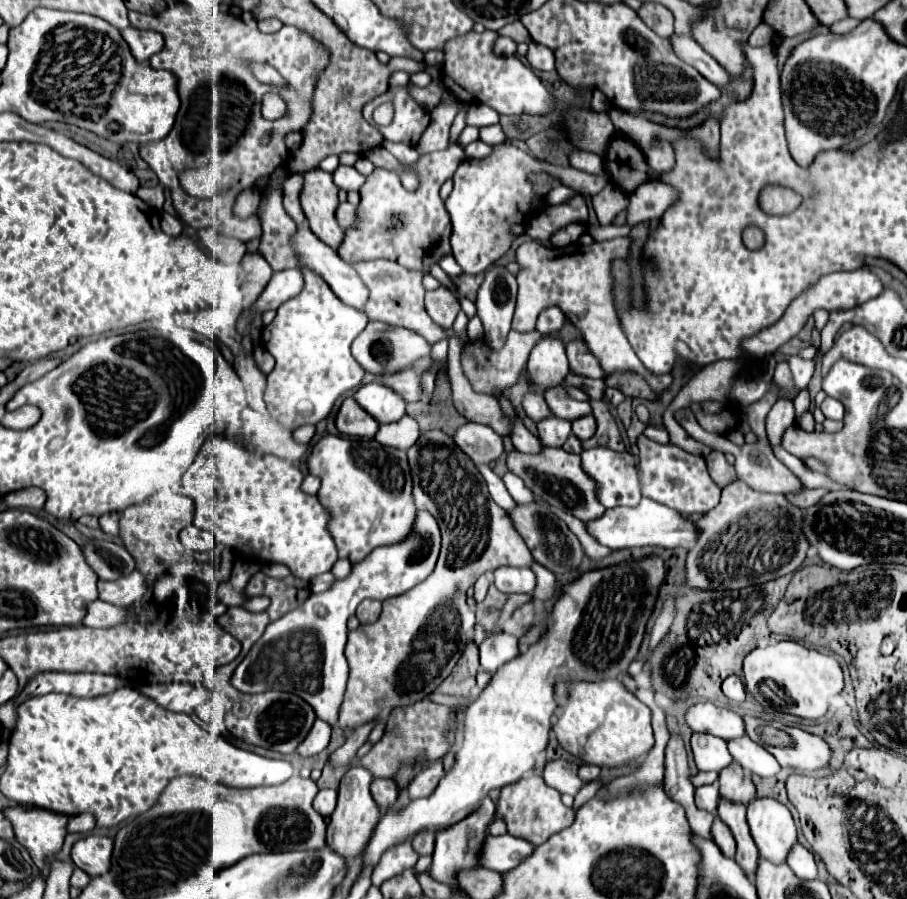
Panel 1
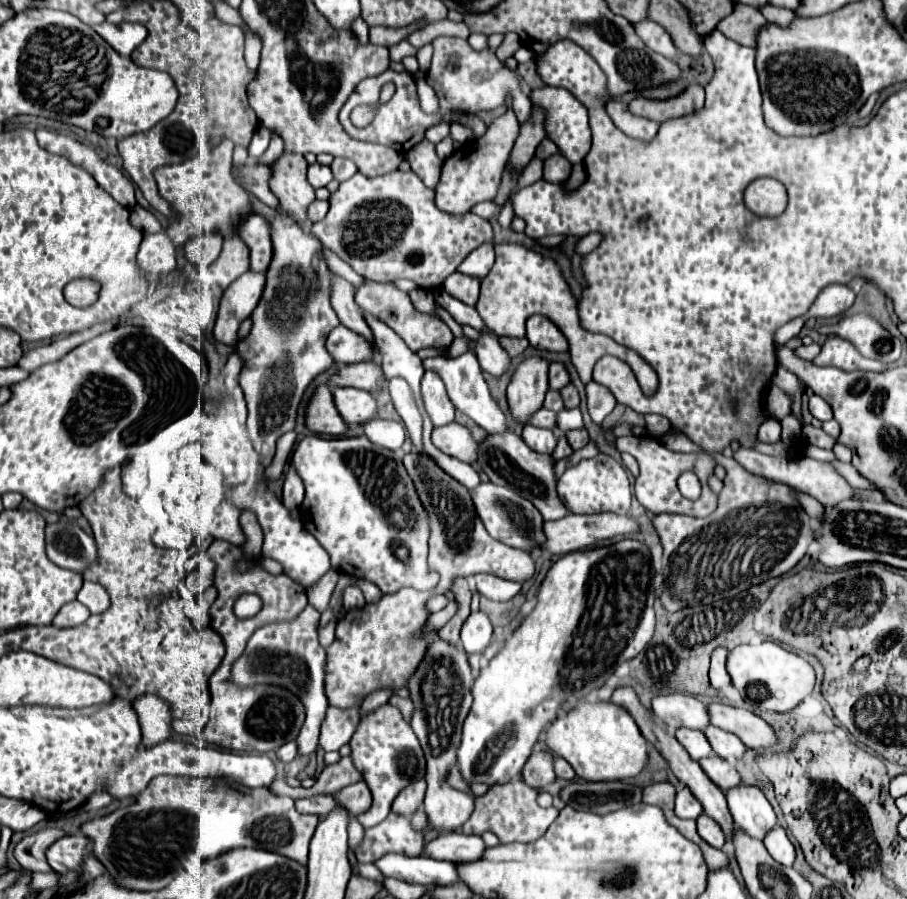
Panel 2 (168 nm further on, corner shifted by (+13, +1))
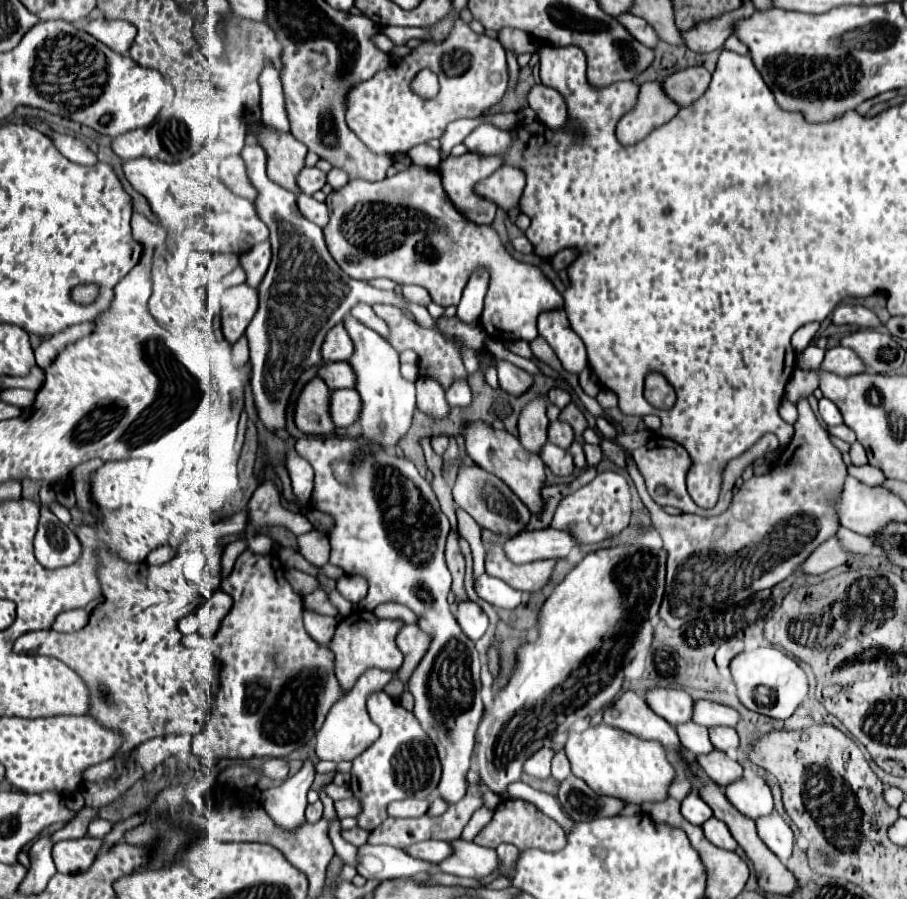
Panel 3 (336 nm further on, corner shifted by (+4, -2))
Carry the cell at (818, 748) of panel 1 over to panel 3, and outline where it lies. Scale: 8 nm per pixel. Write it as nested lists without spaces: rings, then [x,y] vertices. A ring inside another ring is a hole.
[[[696,700],[694,702],[694,712],[692,712],[692,722],[712,728],[712,726],[736,726],[740,720],[740,714],[736,714],[736,710],[716,704],[716,702],[708,702],[708,700]]]

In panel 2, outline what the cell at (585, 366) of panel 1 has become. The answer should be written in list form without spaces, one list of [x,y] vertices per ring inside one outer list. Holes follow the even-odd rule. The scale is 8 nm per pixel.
[[[553,361],[549,365],[549,387],[551,389],[563,389],[569,383],[569,371],[561,361]]]

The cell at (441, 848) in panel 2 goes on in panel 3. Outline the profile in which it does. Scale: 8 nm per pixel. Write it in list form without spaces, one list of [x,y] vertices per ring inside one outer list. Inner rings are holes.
[[[428,840],[428,842],[416,842],[416,846],[408,846],[408,850],[404,852],[420,860],[440,864],[444,858],[452,854],[452,846],[450,842],[442,842],[442,840]]]

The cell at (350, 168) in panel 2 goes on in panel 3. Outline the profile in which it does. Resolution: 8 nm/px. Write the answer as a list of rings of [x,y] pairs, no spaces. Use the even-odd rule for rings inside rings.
[[[332,168],[332,170],[326,174],[326,182],[328,182],[334,190],[340,190],[342,186],[348,184],[348,176],[346,176],[346,172],[342,172],[342,170],[338,170],[338,168]]]

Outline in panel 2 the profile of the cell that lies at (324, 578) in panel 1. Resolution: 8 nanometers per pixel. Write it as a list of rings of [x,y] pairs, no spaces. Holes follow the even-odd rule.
[[[329,569],[317,583],[313,583],[311,587],[307,587],[307,597],[309,597],[309,603],[317,609],[317,611],[325,611],[327,605],[329,605],[329,597],[335,589],[335,583],[337,583],[337,577],[339,573],[335,569]]]

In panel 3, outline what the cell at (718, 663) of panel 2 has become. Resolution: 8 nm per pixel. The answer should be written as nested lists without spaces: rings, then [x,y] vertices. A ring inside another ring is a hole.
[[[730,638],[730,640],[726,640],[726,642],[718,648],[718,652],[716,652],[716,664],[718,664],[718,668],[720,668],[720,670],[728,670],[730,660],[732,660],[736,654],[740,654],[742,650],[744,650],[744,642],[742,642],[740,638]]]

